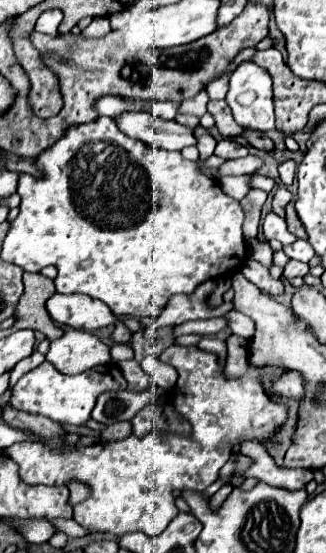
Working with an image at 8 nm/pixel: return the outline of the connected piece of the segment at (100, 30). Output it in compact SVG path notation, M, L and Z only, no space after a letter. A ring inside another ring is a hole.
M105 17L105 19L93 21L91 27L85 29L81 35L83 35L83 37L89 37L89 39L93 39L93 37L97 39L97 37L105 37L109 31L111 31L111 23L109 23L109 19Z

